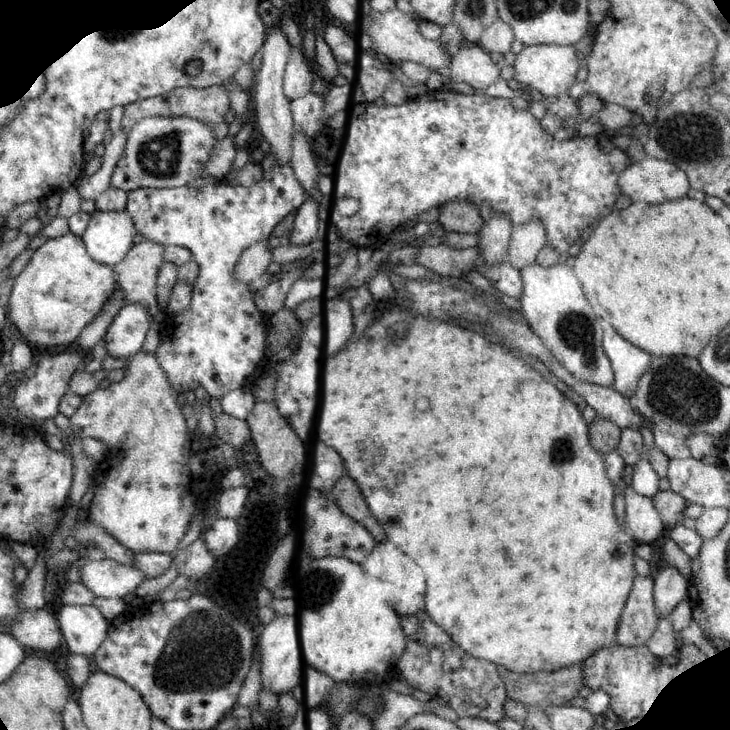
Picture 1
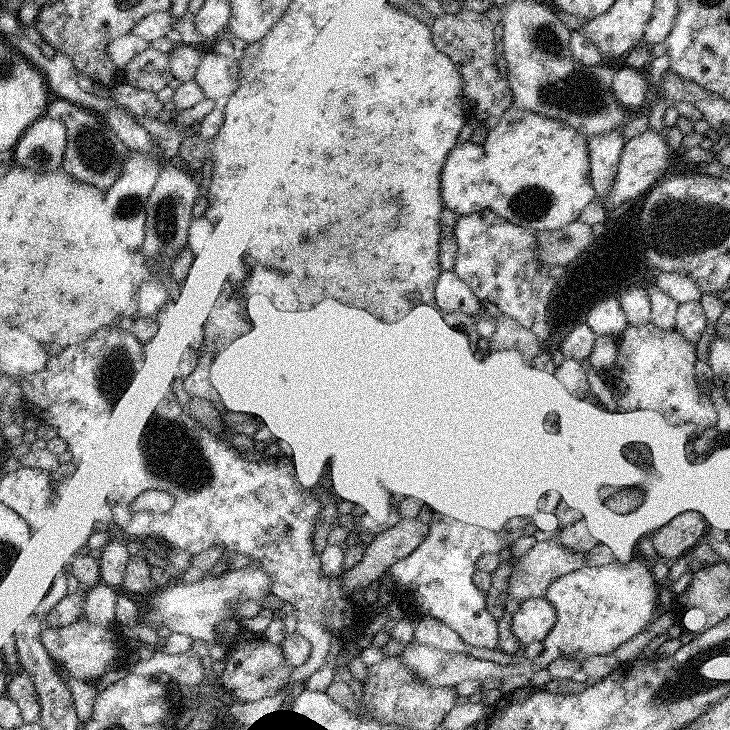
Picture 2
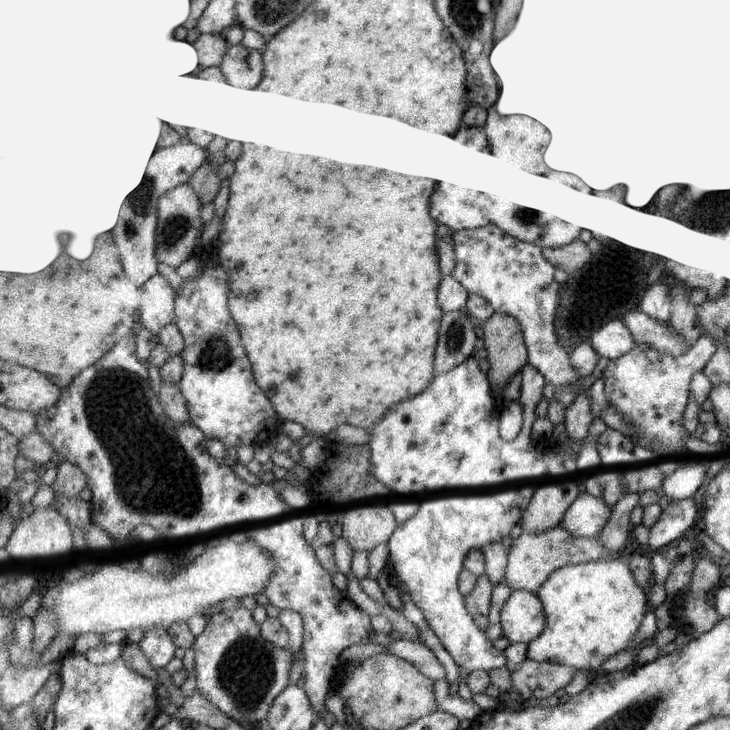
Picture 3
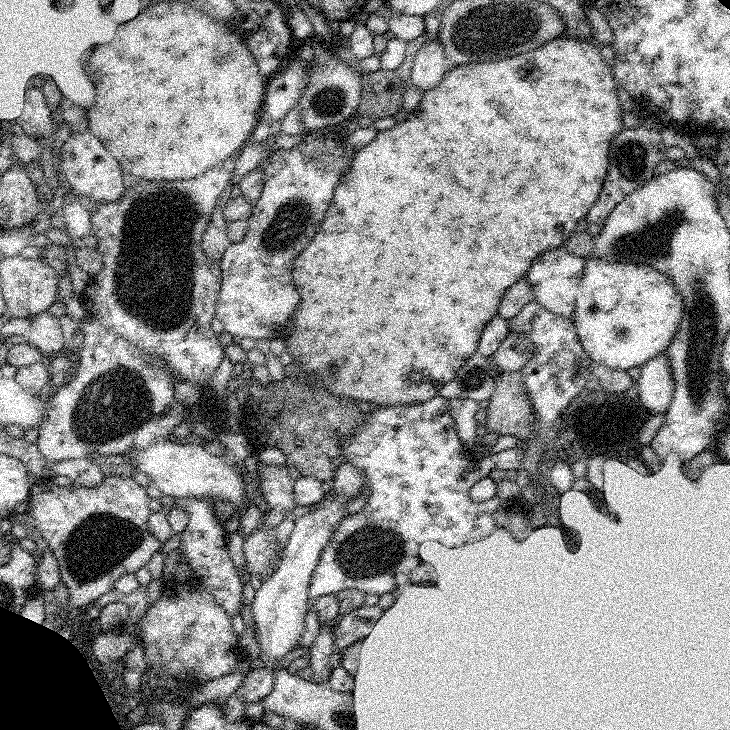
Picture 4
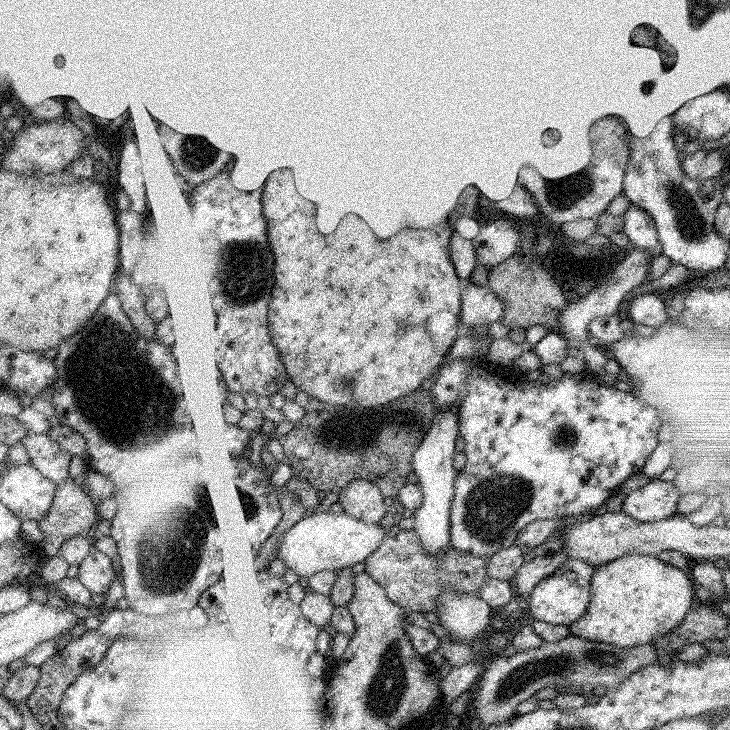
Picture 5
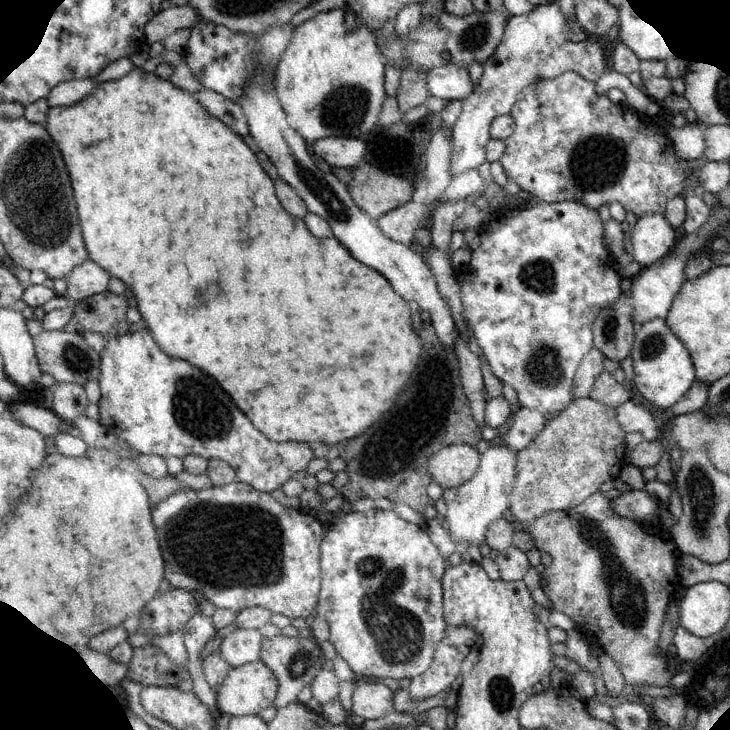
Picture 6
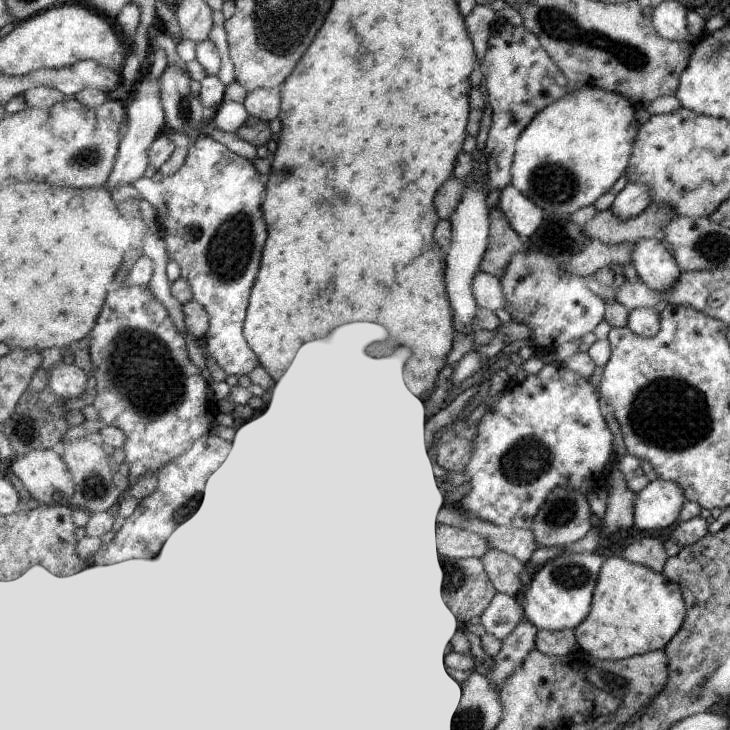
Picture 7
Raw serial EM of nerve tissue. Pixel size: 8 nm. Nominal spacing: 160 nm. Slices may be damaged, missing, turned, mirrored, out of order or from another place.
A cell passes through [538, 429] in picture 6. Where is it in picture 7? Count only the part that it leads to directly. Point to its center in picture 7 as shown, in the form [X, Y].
[457, 544]

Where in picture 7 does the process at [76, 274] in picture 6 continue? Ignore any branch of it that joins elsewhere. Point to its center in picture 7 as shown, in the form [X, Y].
[264, 103]

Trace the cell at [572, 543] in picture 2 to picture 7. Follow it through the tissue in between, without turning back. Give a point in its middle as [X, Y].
[659, 505]

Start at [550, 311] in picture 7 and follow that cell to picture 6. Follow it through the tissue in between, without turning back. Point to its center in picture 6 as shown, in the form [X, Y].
[528, 41]

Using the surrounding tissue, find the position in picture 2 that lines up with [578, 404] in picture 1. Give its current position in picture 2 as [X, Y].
[193, 201]

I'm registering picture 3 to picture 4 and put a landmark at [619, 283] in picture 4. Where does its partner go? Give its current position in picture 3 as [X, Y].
[532, 136]

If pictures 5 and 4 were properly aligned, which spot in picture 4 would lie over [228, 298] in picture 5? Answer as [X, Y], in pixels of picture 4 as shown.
[274, 224]

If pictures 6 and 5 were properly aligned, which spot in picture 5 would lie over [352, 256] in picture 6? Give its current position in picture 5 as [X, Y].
[451, 283]

